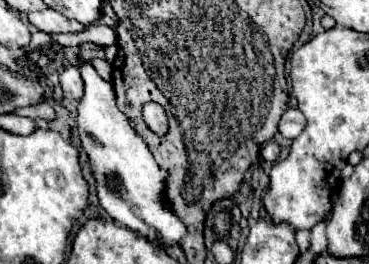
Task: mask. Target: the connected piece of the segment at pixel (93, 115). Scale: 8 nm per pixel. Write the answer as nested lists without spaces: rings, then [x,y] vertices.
[[[88,62],[80,66],[80,74],[84,78],[86,92],[78,104],[76,130],[84,152],[88,154],[100,206],[116,222],[132,228],[144,238],[152,242],[156,240],[166,248],[180,246],[186,226],[172,210],[172,204],[164,200],[168,172],[158,166],[152,150],[148,150],[148,144],[130,126],[126,114],[118,110],[112,84],[104,82]]]

